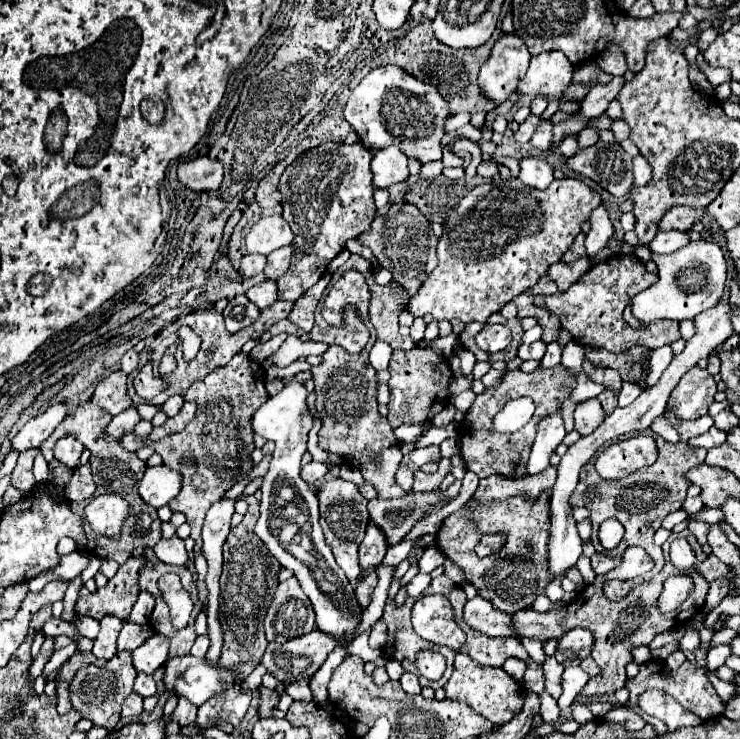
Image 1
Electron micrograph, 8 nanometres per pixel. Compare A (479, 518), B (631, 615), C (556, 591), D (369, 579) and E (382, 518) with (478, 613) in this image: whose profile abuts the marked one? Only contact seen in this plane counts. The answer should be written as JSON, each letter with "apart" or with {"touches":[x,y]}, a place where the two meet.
{"A":{"touches":[494,607]},"B":{"touches":[511,626]},"C":"apart","D":"apart","E":"apart"}

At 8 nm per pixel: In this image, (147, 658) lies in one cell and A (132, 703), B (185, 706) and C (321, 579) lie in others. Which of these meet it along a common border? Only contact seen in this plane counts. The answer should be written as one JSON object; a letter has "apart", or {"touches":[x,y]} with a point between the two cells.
{"A":"apart","B":"apart","C":"apart"}

